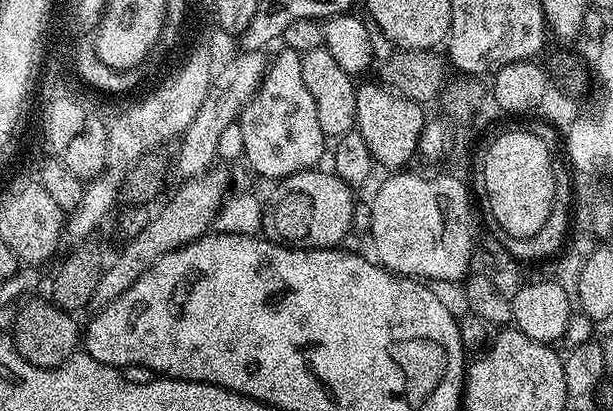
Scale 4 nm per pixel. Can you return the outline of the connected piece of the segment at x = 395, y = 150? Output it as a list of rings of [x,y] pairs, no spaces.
[[[382,83],[359,84],[357,91],[356,131],[368,143],[368,151],[381,168],[383,165],[386,171],[401,170],[419,152],[422,129],[428,120],[427,114],[422,114],[423,106]]]

